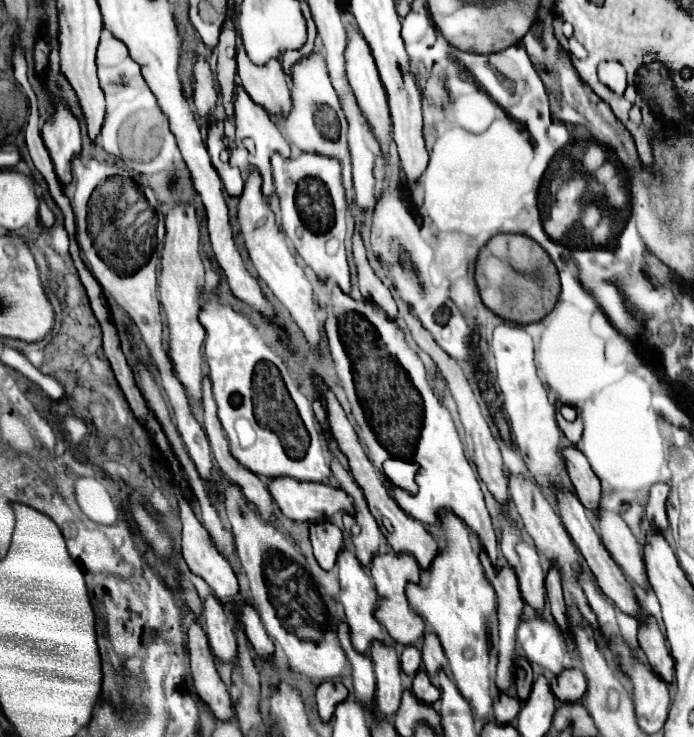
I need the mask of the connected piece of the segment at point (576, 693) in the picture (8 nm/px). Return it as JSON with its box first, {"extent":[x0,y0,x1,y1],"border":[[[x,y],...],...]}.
{"extent":[550,668,586,702],"border":[[[568,668],[560,672],[560,676],[554,676],[554,680],[550,682],[550,688],[560,702],[576,702],[586,692],[586,680],[580,670]]]}

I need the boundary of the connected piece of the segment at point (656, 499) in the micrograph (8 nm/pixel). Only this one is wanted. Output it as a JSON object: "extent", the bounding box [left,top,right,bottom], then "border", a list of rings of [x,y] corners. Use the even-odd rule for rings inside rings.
{"extent":[646,482,670,532],"border":[[[658,482],[650,488],[648,502],[646,502],[646,516],[654,528],[660,528],[662,532],[668,528],[668,518],[666,518],[666,498],[668,498],[670,486],[664,482]]]}

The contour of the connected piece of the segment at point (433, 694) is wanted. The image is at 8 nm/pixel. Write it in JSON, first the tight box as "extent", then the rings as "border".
{"extent":[412,670,440,704],"border":[[[418,670],[414,676],[414,684],[412,684],[412,692],[414,696],[418,696],[418,700],[434,704],[440,698],[440,690],[432,684],[430,676],[426,674],[426,670]]]}

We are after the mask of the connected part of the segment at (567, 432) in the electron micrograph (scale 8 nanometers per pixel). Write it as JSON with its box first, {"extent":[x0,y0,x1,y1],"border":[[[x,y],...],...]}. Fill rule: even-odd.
{"extent":[556,412,582,444],"border":[[[556,412],[556,420],[558,420],[558,426],[560,426],[560,430],[564,432],[564,436],[566,436],[572,444],[576,444],[576,442],[580,440],[580,436],[582,436],[582,424],[570,424],[570,422],[566,422],[560,412]]]}

